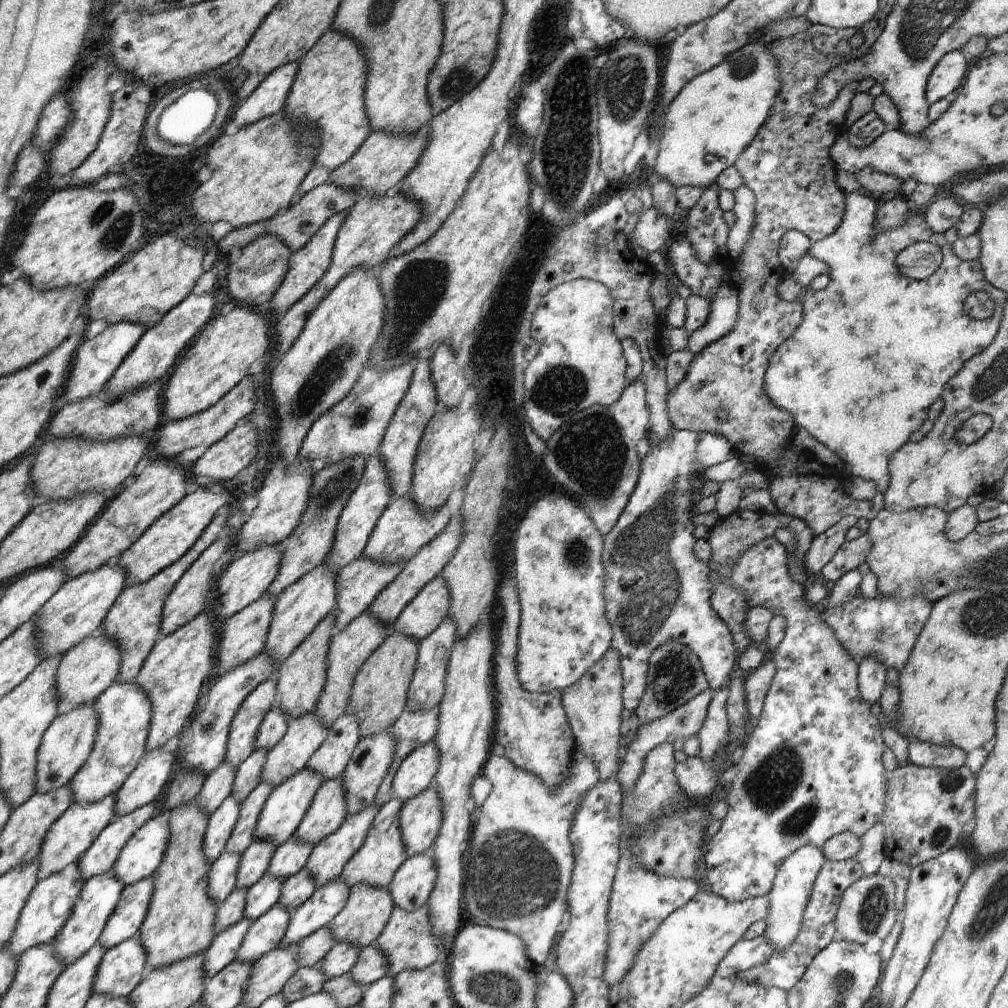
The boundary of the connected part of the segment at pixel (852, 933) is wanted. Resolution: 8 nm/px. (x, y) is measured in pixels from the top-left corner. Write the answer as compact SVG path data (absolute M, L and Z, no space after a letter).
M876 873L853 882L852 886L844 891L836 911L834 926L837 930L837 938L861 945L874 936L877 936L880 940L888 938L892 927L898 920L894 902L895 888L892 878L884 878Z

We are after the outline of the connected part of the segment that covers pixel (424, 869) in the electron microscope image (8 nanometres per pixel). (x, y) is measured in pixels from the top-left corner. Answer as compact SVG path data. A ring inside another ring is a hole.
M429 852L407 858L395 872L386 890L394 908L414 912L430 898L436 884L436 864Z

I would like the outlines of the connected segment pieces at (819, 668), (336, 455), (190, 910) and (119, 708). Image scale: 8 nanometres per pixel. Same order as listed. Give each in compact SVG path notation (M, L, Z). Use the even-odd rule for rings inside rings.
M775 536L772 538L766 538L754 546L744 547L739 552L738 558L730 564L730 566L722 566L720 562L711 559L707 563L709 569L716 574L720 574L724 580L730 582L732 588L740 590L744 594L744 600L748 604L748 608L756 608L756 606L764 606L764 608L772 609L774 616L783 616L786 619L785 637L782 640L782 644L774 651L774 678L772 680L772 686L766 694L766 698L763 704L762 714L758 715L756 720L756 726L749 732L748 738L746 739L745 745L742 747L742 753L736 759L734 765L736 766L736 776L734 780L727 784L722 784L722 796L728 804L727 814L722 819L722 826L720 830L712 837L708 837L705 841L705 853L703 854L704 862L706 862L706 880L710 882L711 890L714 894L718 894L727 900L728 902L742 901L748 898L761 897L768 894L776 874L780 871L779 866L789 857L796 852L802 846L812 844L816 848L821 846L832 836L844 832L850 832L858 838L862 838L863 834L866 834L872 826L881 823L884 818L884 809L886 808L886 790L888 788L888 779L886 770L882 765L882 754L886 750L884 740L882 738L881 725L877 716L873 714L871 708L872 705L868 702L864 702L864 698L860 696L858 690L858 663L844 650L844 646L836 640L836 634L826 622L824 622L820 611L816 606L808 604L806 602L807 589L796 582L790 574L790 568L788 568L788 551Z
M415 357L410 363L406 363L406 366L390 370L376 370L376 367L365 366L350 394L312 424L301 444L298 459L308 460L310 468L315 472L344 462L346 458L364 456L367 459L374 455L398 405L408 392L416 359Z
M196 799L178 806L168 815L168 848L164 852L164 860L152 876L152 902L138 932L138 939L146 952L147 971L205 952L214 940L218 905L212 902L206 890L211 864L204 856L208 818Z
M132 682L112 683L95 701L98 730L92 752L71 780L72 804L86 806L116 794L146 752L152 707L148 695Z

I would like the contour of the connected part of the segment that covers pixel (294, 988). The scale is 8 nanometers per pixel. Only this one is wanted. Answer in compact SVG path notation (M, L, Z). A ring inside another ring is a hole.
M302 967L290 976L290 980L286 982L281 993L290 1004L301 998L318 994L322 991L322 985L325 981L326 976L322 970L314 967Z

